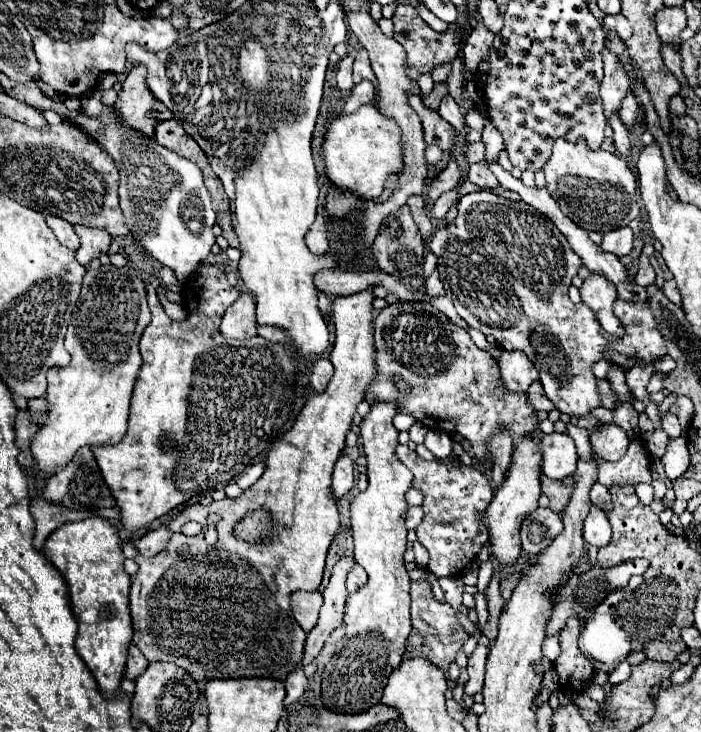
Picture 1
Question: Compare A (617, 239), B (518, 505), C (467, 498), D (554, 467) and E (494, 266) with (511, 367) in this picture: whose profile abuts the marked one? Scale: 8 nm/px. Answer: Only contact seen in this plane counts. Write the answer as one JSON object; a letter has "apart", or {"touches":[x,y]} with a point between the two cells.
{"A":"apart","B":"apart","C":"apart","D":"apart","E":{"touches":[527,358]}}

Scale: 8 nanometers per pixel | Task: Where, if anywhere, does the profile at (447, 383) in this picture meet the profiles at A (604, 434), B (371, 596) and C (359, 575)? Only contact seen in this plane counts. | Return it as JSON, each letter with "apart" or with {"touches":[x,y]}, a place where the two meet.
{"A":"apart","B":{"touches":[387,401]},"C":"apart"}

